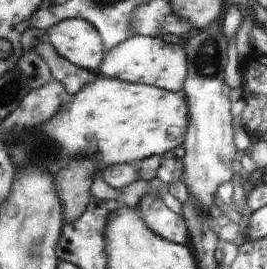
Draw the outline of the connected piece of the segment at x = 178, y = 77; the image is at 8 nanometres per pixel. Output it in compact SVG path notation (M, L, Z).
M136 35L124 43L116 45L116 49L108 51L108 55L105 55L104 61L98 69L98 74L106 78L178 92L183 90L187 79L187 63L187 54L181 43L171 44L165 42L163 38Z

